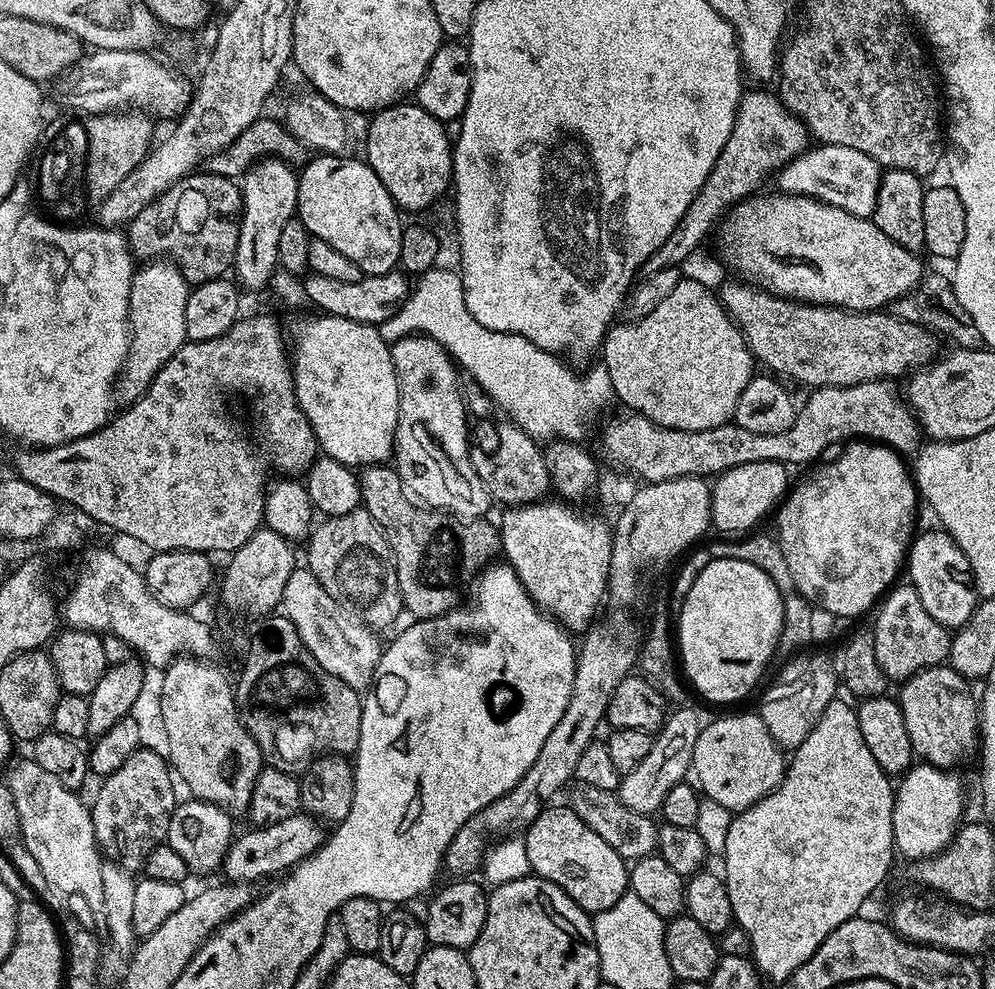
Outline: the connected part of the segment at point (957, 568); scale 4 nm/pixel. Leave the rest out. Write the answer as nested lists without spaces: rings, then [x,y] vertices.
[[[943,530],[924,532],[911,541],[906,553],[907,579],[923,598],[923,605],[944,628],[961,628],[974,614],[978,603],[978,589],[970,579],[968,559],[956,541]]]

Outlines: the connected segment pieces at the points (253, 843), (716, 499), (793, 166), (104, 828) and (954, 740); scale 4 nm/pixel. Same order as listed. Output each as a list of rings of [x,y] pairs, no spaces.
[[[301,810],[301,812],[294,813],[293,816],[284,816],[281,818],[281,820],[276,820],[273,822],[273,824],[266,825],[265,828],[256,828],[253,830],[253,832],[242,833],[241,836],[239,833],[239,835],[237,835],[235,839],[233,839],[232,843],[228,845],[228,854],[227,856],[225,856],[224,861],[222,863],[222,872],[225,872],[225,874],[228,875],[225,877],[235,878],[237,881],[240,881],[240,882],[249,882],[248,880],[258,879],[260,876],[260,872],[276,872],[277,871],[276,873],[279,873],[281,870],[291,869],[293,866],[299,864],[300,861],[303,860],[305,856],[312,855],[313,851],[320,847],[322,843],[322,835],[320,836],[319,827],[321,828],[321,825],[317,823],[317,821],[313,819],[313,817],[309,815],[307,811]]]
[[[763,460],[762,462],[746,462],[745,464],[736,464],[733,468],[728,468],[724,472],[719,473],[719,475],[715,477],[716,484],[714,480],[714,483],[711,485],[710,488],[710,507],[712,510],[711,523],[715,525],[715,527],[717,524],[717,526],[720,527],[721,530],[724,532],[740,532],[736,534],[744,534],[747,533],[749,530],[752,530],[747,530],[747,528],[754,527],[755,524],[758,523],[759,520],[762,519],[768,511],[770,511],[769,513],[771,513],[773,511],[774,506],[779,505],[781,501],[784,500],[785,495],[790,488],[790,481],[788,482],[788,472],[789,469],[785,467],[785,465],[781,464],[778,460]]]
[[[820,144],[809,147],[780,169],[779,191],[790,196],[809,196],[824,204],[838,206],[855,216],[871,217],[878,198],[881,175],[880,165],[874,158],[862,154],[862,150],[837,144]]]
[[[141,746],[122,762],[122,766],[99,781],[100,789],[96,792],[96,801],[91,801],[90,811],[96,843],[105,857],[115,857],[112,855],[120,844],[134,847],[151,830],[155,820],[163,821],[169,815],[174,804],[172,780],[169,761]]]
[[[935,666],[932,668],[923,668],[920,672],[915,672],[913,676],[910,676],[907,680],[903,681],[901,688],[904,689],[901,690],[900,696],[898,695],[898,703],[900,709],[902,710],[902,718],[906,722],[906,732],[910,734],[910,742],[912,743],[913,753],[915,753],[921,761],[933,763],[937,768],[948,770],[953,766],[956,766],[952,764],[958,763],[959,760],[971,750],[972,743],[974,743],[975,740],[977,743],[978,740],[978,700],[977,697],[976,700],[972,697],[973,685],[969,683],[969,681],[965,680],[962,674],[958,674],[954,671],[951,666]]]

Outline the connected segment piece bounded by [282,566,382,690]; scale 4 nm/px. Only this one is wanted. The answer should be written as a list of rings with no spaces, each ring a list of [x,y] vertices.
[[[293,567],[284,587],[283,615],[287,616],[290,622],[294,622],[298,638],[302,638],[306,650],[310,650],[310,654],[316,659],[318,666],[322,666],[322,670],[338,678],[342,684],[349,684],[352,689],[367,689],[376,672],[376,664],[380,661],[382,640],[380,644],[379,638],[376,637],[379,635],[371,627],[360,622],[355,624],[344,613],[345,605],[328,592],[331,591],[321,584],[307,567]]]

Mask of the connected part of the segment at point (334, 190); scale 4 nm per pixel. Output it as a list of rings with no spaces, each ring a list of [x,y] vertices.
[[[316,154],[313,160],[299,173],[298,198],[296,210],[298,220],[301,220],[318,239],[329,244],[331,251],[345,256],[351,264],[356,264],[361,273],[366,276],[381,276],[393,271],[399,265],[402,250],[402,230],[404,224],[401,209],[390,198],[386,186],[374,174],[368,163],[361,159],[351,160],[347,154]]]

